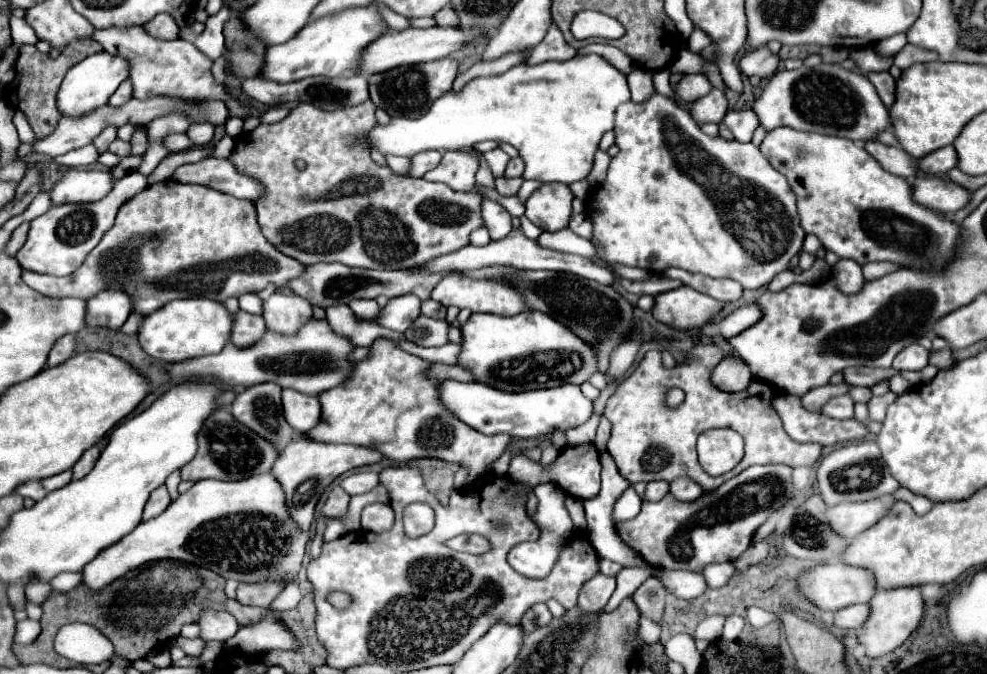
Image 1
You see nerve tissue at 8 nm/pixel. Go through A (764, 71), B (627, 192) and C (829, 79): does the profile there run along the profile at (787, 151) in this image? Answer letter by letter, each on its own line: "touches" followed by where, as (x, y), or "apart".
A: apart
B: touches (788, 184)
C: touches (817, 133)

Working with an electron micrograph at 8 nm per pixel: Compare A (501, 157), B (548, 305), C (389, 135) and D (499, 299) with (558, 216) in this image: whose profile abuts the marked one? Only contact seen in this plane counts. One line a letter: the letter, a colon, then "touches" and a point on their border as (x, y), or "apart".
A: apart
B: apart
C: touches (557, 182)
D: apart

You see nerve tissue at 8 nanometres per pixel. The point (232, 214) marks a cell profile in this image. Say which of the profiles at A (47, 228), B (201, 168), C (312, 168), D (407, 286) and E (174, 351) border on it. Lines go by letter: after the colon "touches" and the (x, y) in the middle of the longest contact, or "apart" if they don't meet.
A: touches (91, 250)
B: touches (212, 188)
C: touches (270, 242)
D: touches (297, 278)
E: touches (186, 298)

